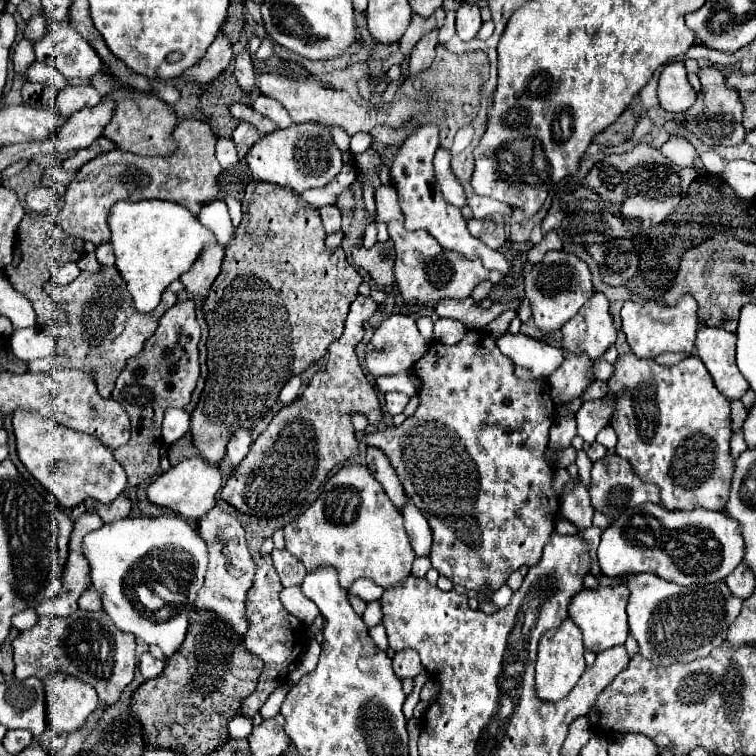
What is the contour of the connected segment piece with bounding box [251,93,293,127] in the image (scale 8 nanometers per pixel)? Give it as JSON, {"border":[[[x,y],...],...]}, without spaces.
{"border":[[[259,93],[259,95],[253,97],[251,107],[253,107],[257,113],[261,113],[263,117],[271,119],[277,127],[289,127],[289,125],[293,123],[291,117],[289,117],[289,113],[285,111],[285,107],[283,107],[277,99],[273,99],[273,97],[265,97],[265,95]]]}

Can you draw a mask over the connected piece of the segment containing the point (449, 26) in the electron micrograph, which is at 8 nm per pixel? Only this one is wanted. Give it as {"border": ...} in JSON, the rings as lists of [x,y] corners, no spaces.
{"border":[[[447,11],[445,25],[439,29],[439,43],[447,43],[455,35],[455,11]]]}

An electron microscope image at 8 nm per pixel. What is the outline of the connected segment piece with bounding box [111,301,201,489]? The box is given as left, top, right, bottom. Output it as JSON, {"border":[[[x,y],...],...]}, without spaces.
{"border":[[[193,301],[175,303],[159,319],[157,331],[145,341],[143,351],[129,359],[121,375],[117,377],[111,397],[127,411],[131,419],[131,439],[113,451],[113,457],[121,463],[127,473],[129,489],[135,489],[145,479],[153,479],[159,469],[159,447],[161,447],[161,423],[167,407],[187,407],[191,393],[199,379],[199,337],[201,327],[195,319]]]}

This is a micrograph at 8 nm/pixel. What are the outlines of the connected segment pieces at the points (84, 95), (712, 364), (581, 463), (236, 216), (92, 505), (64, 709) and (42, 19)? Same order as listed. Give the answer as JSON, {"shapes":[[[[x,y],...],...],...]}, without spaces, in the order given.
{"shapes":[[[[77,85],[77,87],[65,87],[57,93],[57,111],[61,117],[69,117],[79,109],[95,107],[101,103],[101,95],[91,85]]],[[[703,325],[697,331],[695,355],[703,361],[709,375],[713,377],[715,387],[727,399],[741,399],[749,389],[747,379],[739,373],[735,365],[735,335],[719,329]]],[[[581,449],[577,451],[576,465],[578,466],[578,475],[581,477],[582,481],[587,486],[587,489],[589,489],[592,462],[587,457],[585,450]]],[[[227,197],[227,199],[225,199],[225,203],[229,205],[229,215],[231,215],[231,221],[233,221],[233,225],[237,227],[237,225],[241,223],[241,217],[243,217],[241,203],[239,203],[237,199],[233,199],[233,197]]],[[[119,495],[111,503],[99,503],[99,501],[85,501],[85,507],[89,513],[97,513],[105,523],[113,523],[117,519],[123,519],[131,513],[131,501],[125,495]]],[[[63,673],[43,680],[48,726],[57,734],[79,729],[99,707],[99,697],[89,683]]],[[[39,13],[39,15],[31,17],[31,21],[27,23],[25,37],[29,37],[31,41],[35,41],[35,39],[39,39],[45,33],[45,27],[49,27],[49,15]]]]}

